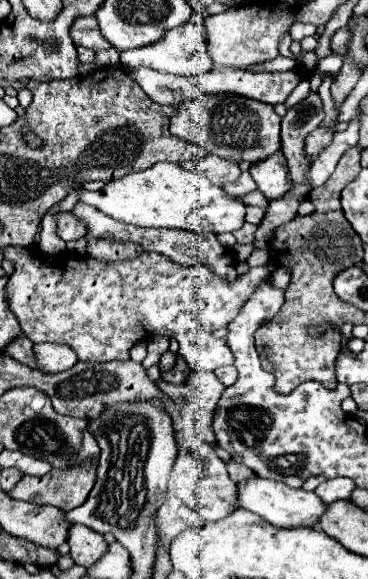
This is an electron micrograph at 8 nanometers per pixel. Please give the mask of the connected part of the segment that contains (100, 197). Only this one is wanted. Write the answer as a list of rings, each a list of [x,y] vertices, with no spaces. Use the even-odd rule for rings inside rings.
[[[160,162],[142,172],[132,172],[120,180],[112,180],[100,192],[78,188],[78,200],[126,224],[142,228],[182,228],[212,234],[238,230],[244,224],[246,214],[246,204],[240,198],[228,196],[198,170],[188,172],[178,164],[168,162]]]

